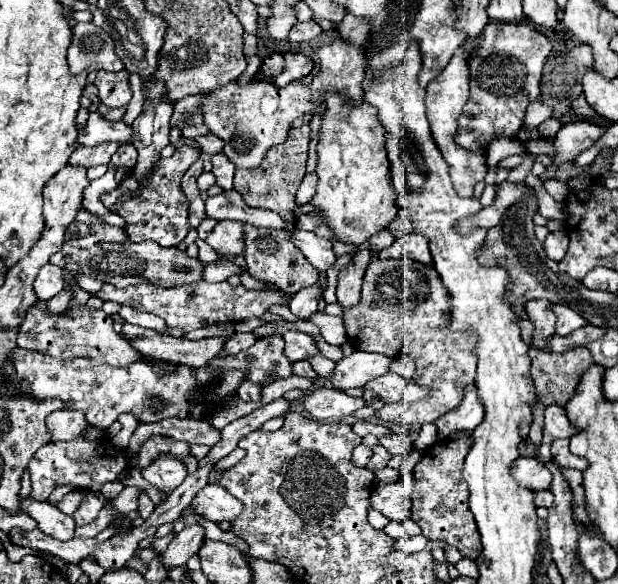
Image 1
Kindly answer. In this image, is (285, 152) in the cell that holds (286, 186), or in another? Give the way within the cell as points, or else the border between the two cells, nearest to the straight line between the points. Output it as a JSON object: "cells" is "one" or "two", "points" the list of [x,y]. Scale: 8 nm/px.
{"cells":"one","points":[[280,184]]}

